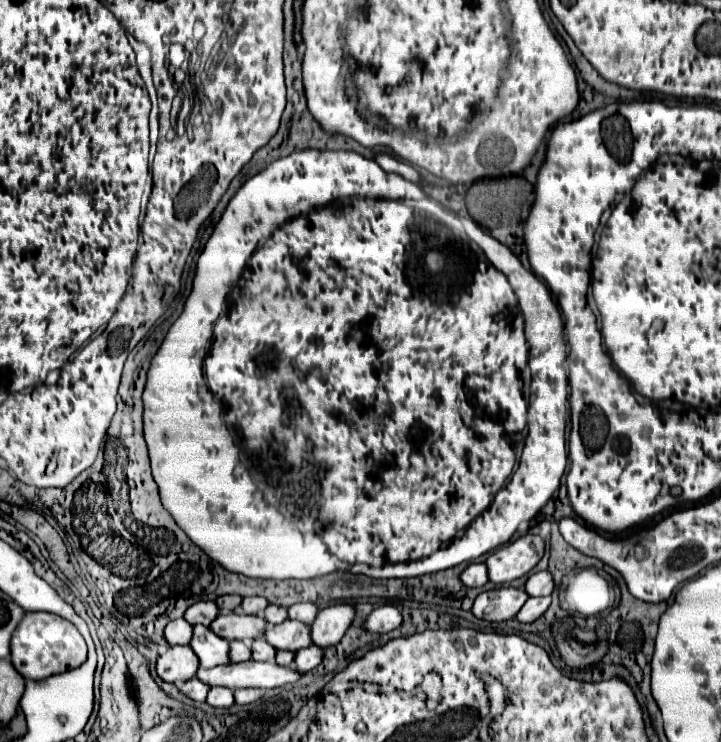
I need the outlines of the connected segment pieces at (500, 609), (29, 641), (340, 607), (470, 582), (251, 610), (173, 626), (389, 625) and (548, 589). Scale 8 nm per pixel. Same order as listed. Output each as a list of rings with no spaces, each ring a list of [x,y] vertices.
[[[496,588],[486,590],[476,596],[472,604],[472,614],[486,622],[504,622],[516,616],[516,612],[528,600],[522,588]]]
[[[26,612],[20,628],[12,634],[10,662],[26,680],[42,680],[78,668],[86,660],[86,642],[76,626],[50,612]]]
[[[332,604],[330,608],[320,610],[310,626],[312,644],[316,644],[318,648],[330,648],[338,644],[352,624],[352,618],[354,608],[350,604]]]
[[[470,564],[462,574],[460,580],[464,586],[468,588],[482,588],[488,582],[488,572],[486,572],[486,564]]]
[[[260,596],[244,598],[242,604],[240,604],[242,612],[244,612],[244,614],[252,614],[252,616],[262,616],[266,606],[268,606],[268,600],[266,600],[266,598],[260,598]]]
[[[178,618],[178,620],[172,620],[168,622],[168,626],[164,628],[164,638],[170,646],[186,646],[192,638],[192,626],[184,620],[184,618]]]
[[[380,606],[364,620],[362,630],[370,634],[386,634],[396,630],[400,624],[402,624],[402,614],[396,606]]]
[[[536,572],[528,578],[524,590],[528,592],[528,596],[550,596],[552,594],[552,588],[554,588],[554,582],[552,582],[552,576],[550,572]]]

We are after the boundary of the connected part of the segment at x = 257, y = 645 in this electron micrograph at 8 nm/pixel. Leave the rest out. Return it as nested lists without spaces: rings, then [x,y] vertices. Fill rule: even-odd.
[[[256,638],[252,642],[252,658],[254,660],[260,660],[260,662],[274,660],[274,656],[276,656],[276,650],[264,638]]]

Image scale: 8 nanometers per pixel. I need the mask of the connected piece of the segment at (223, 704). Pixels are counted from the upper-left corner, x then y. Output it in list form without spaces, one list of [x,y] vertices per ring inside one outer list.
[[[210,688],[206,702],[212,708],[230,708],[234,704],[234,694],[228,688]]]

